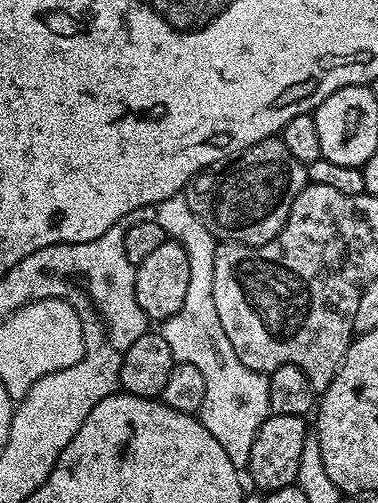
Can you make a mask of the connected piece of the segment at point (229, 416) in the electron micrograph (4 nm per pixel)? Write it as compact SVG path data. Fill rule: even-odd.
M184 196L159 200L154 206L148 207L147 218L165 227L166 235L184 248L187 264L191 264L191 277L183 308L179 308L175 316L165 319L159 333L167 340L176 361L195 364L195 368L203 372L207 392L203 395L200 420L207 432L219 440L223 452L227 452L227 457L231 459L231 464L235 464L237 471L244 471L249 464L251 444L255 444L255 432L259 432L271 413L269 380L258 370L247 368L247 364L235 356L235 348L231 348L231 340L227 340L227 332L223 332L223 324L219 324L219 311L215 308L213 291L218 239L205 227L203 220L191 212Z

